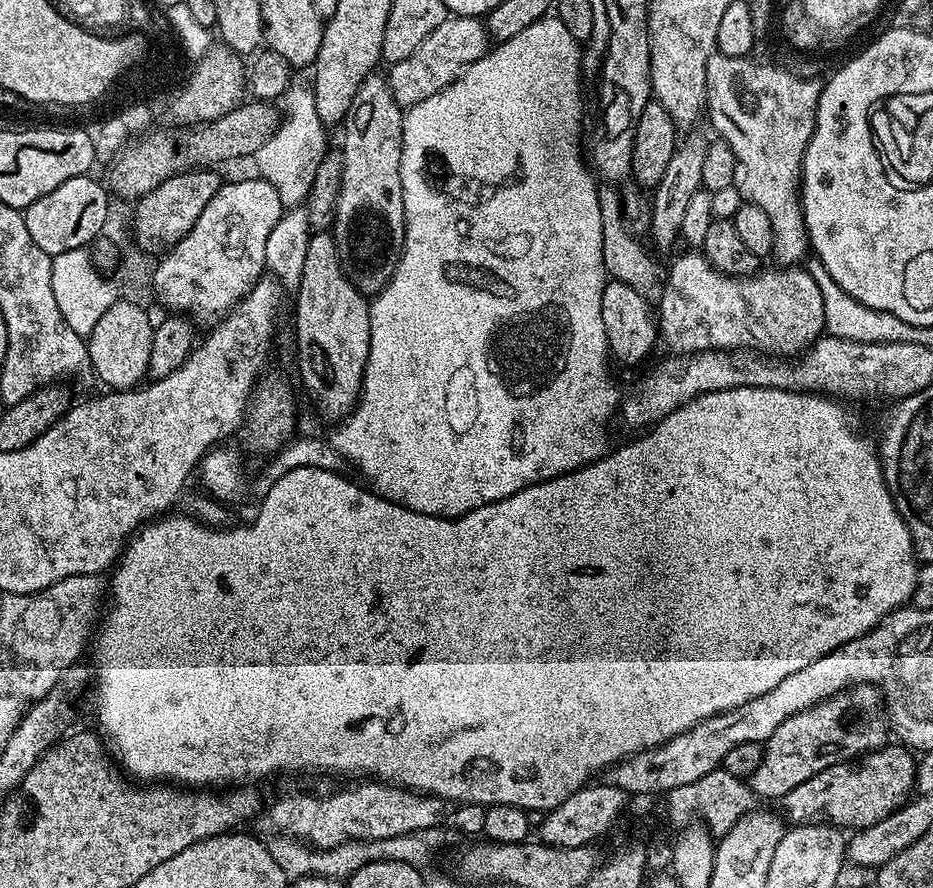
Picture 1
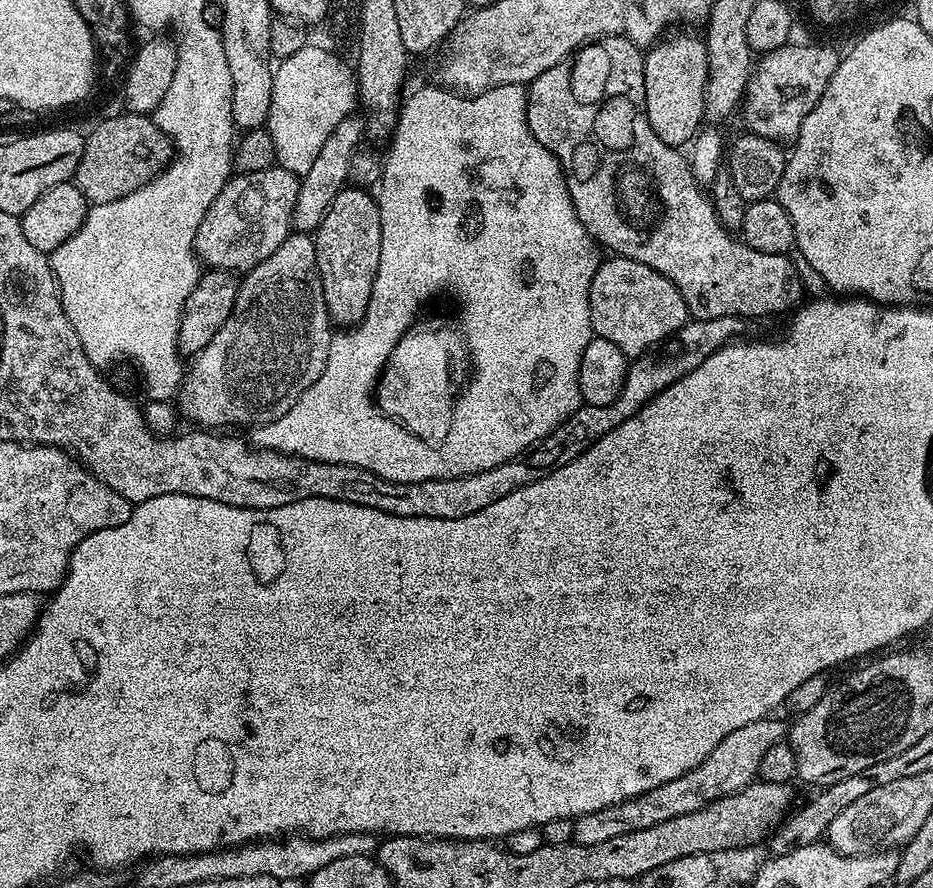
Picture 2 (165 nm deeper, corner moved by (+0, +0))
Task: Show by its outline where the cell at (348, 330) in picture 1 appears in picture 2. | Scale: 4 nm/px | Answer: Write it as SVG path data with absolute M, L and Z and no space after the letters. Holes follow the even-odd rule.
M345 186L338 198L330 202L330 210L326 210L322 222L317 226L314 239L316 269L333 325L359 325L372 297L372 283L378 274L378 258L382 250L382 226L377 197L371 191Z

